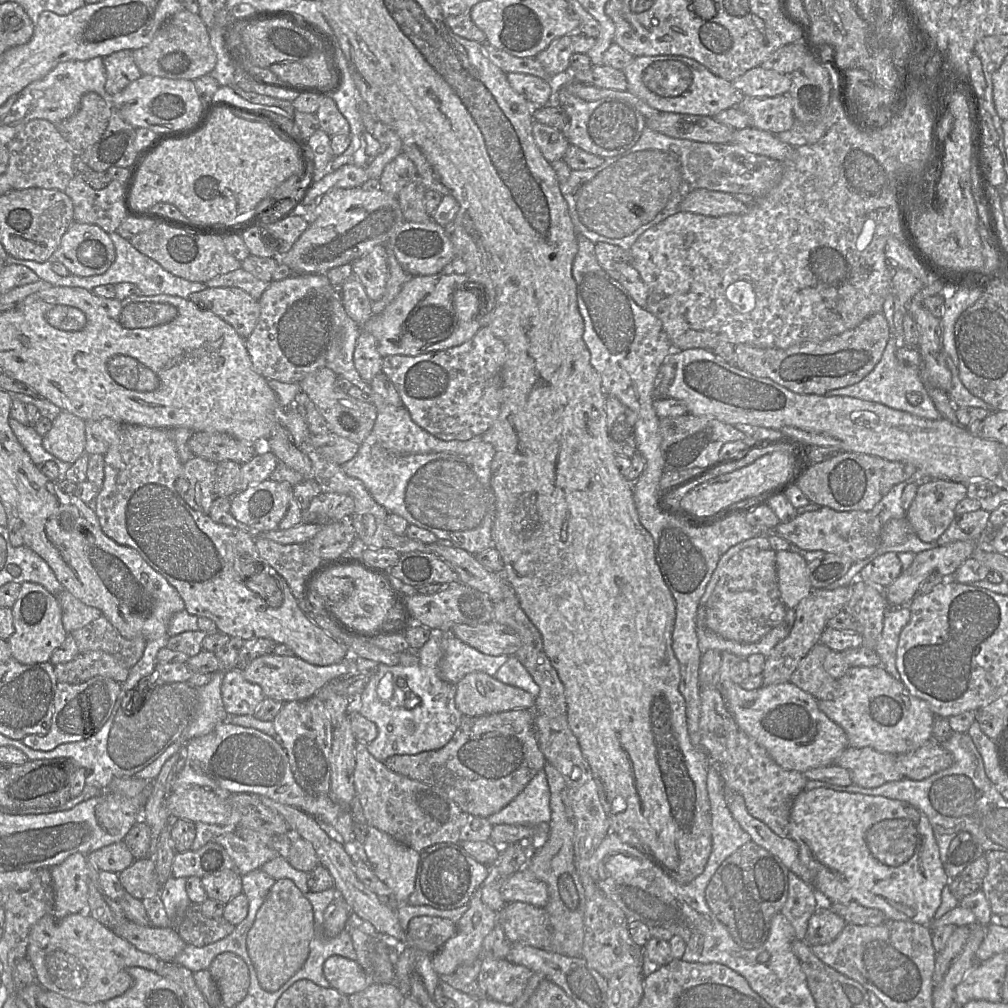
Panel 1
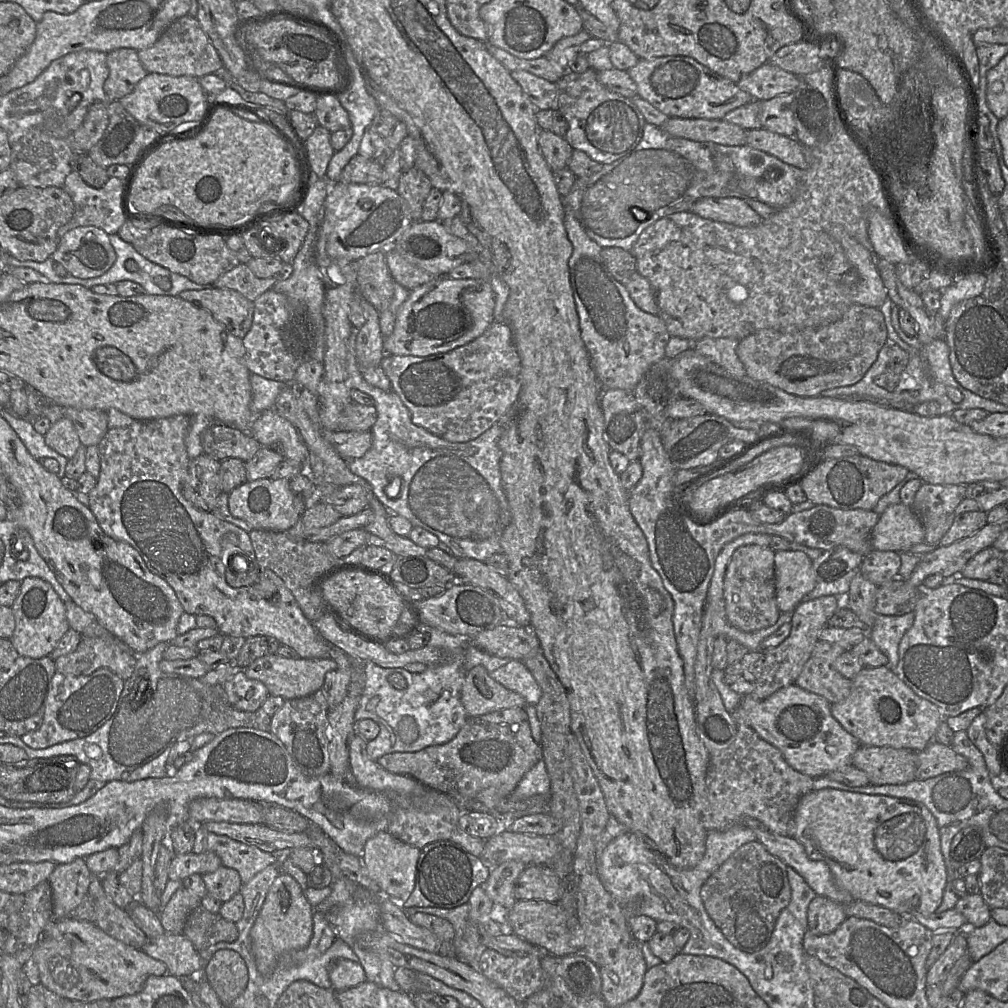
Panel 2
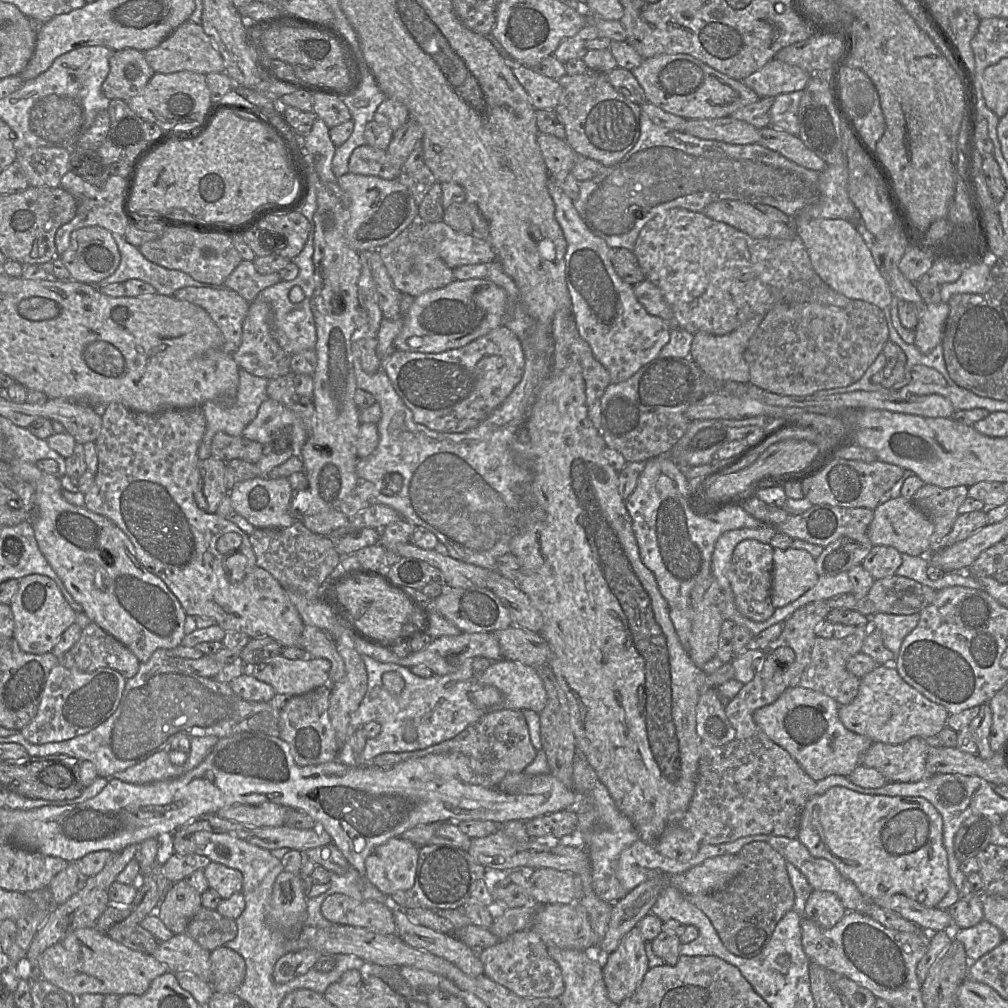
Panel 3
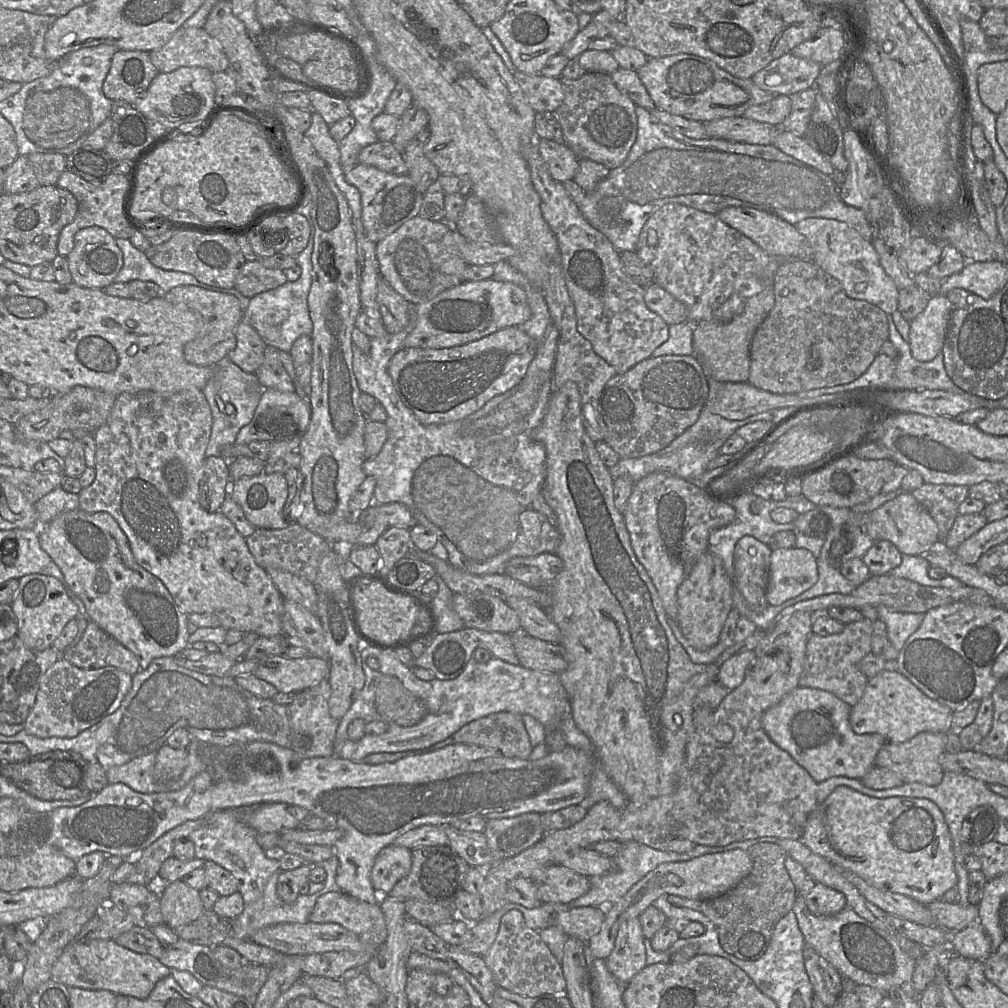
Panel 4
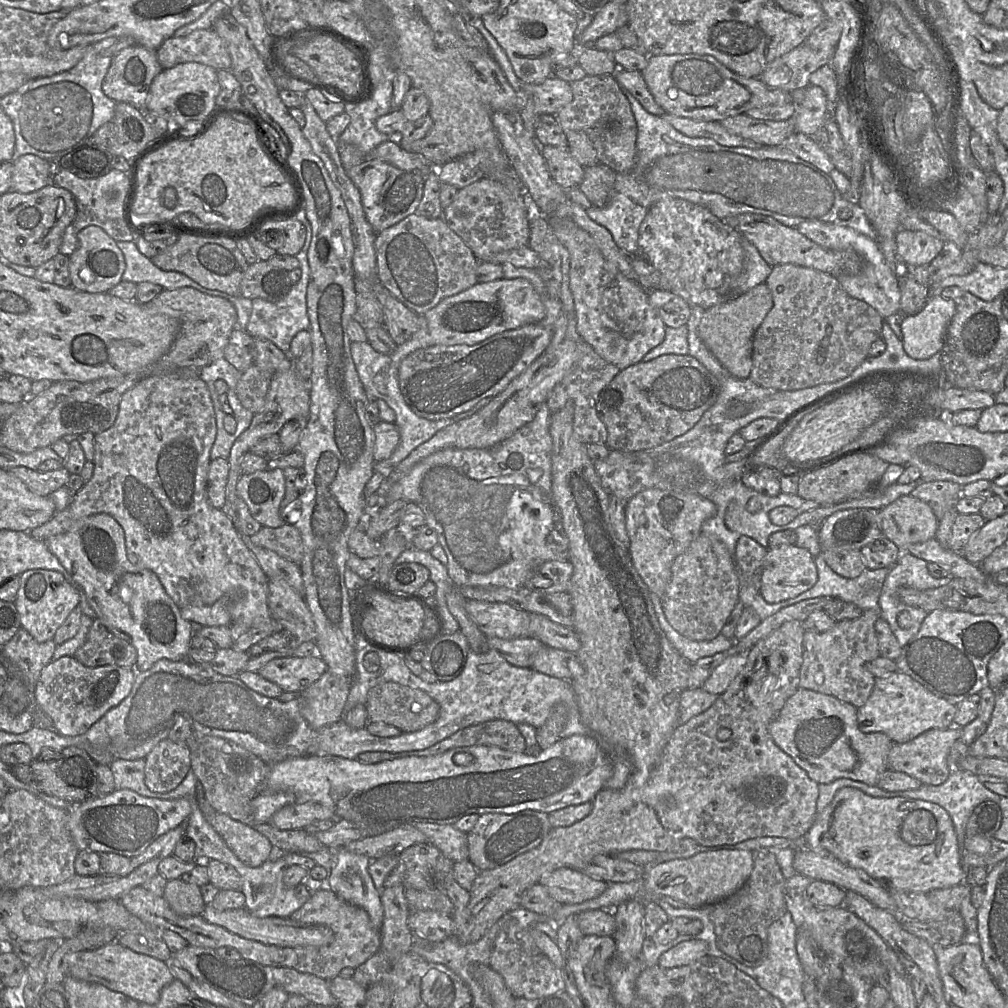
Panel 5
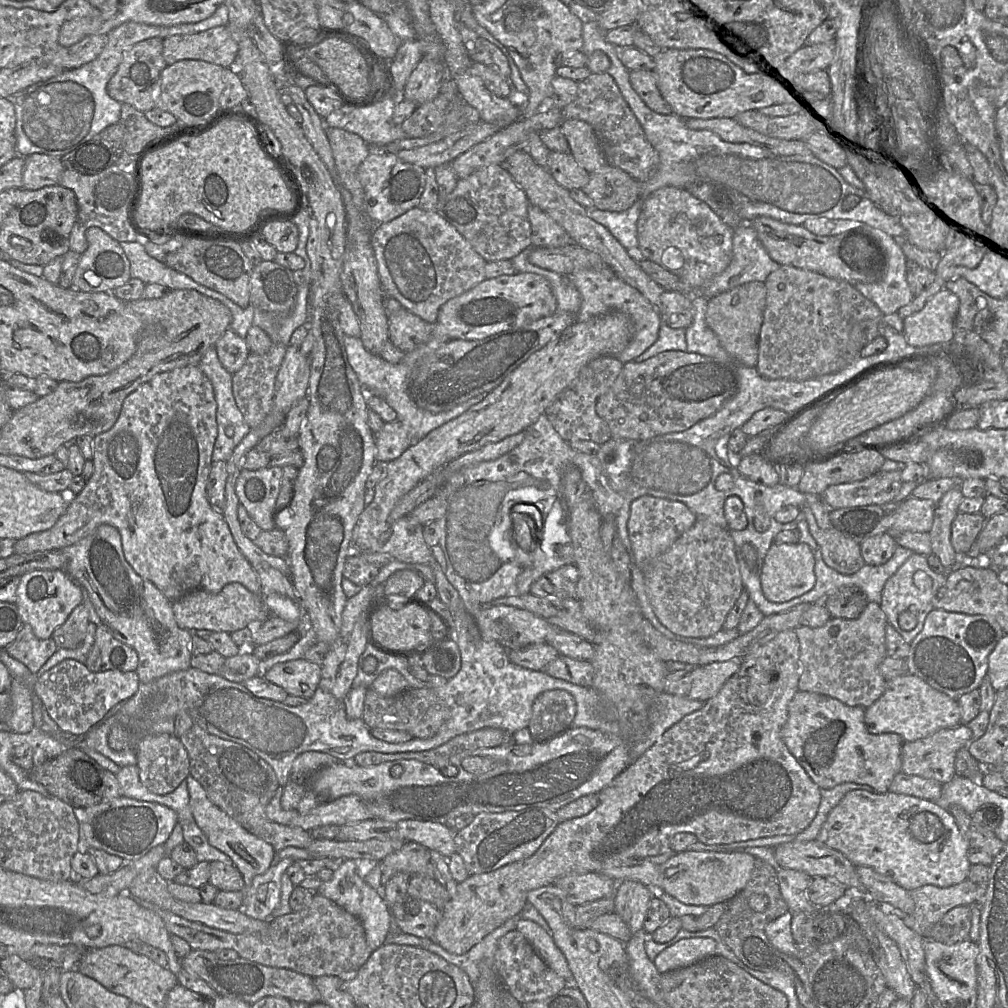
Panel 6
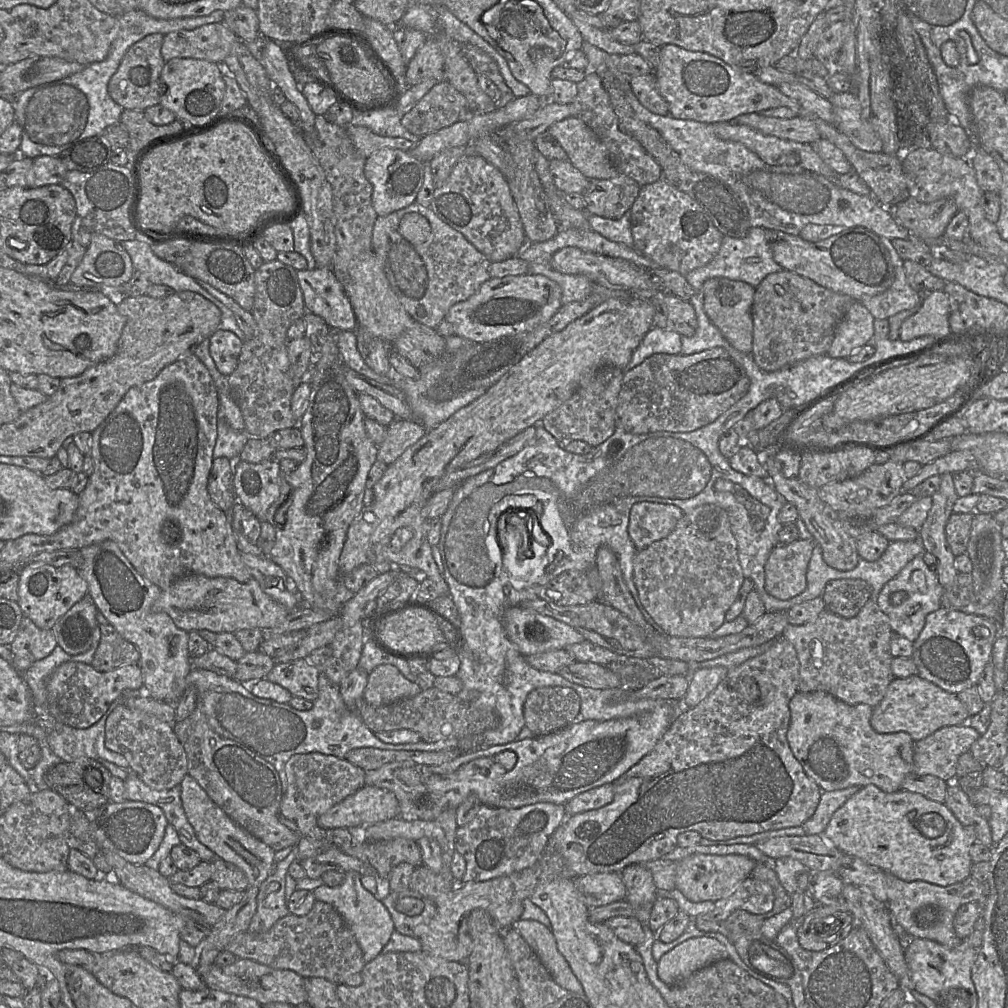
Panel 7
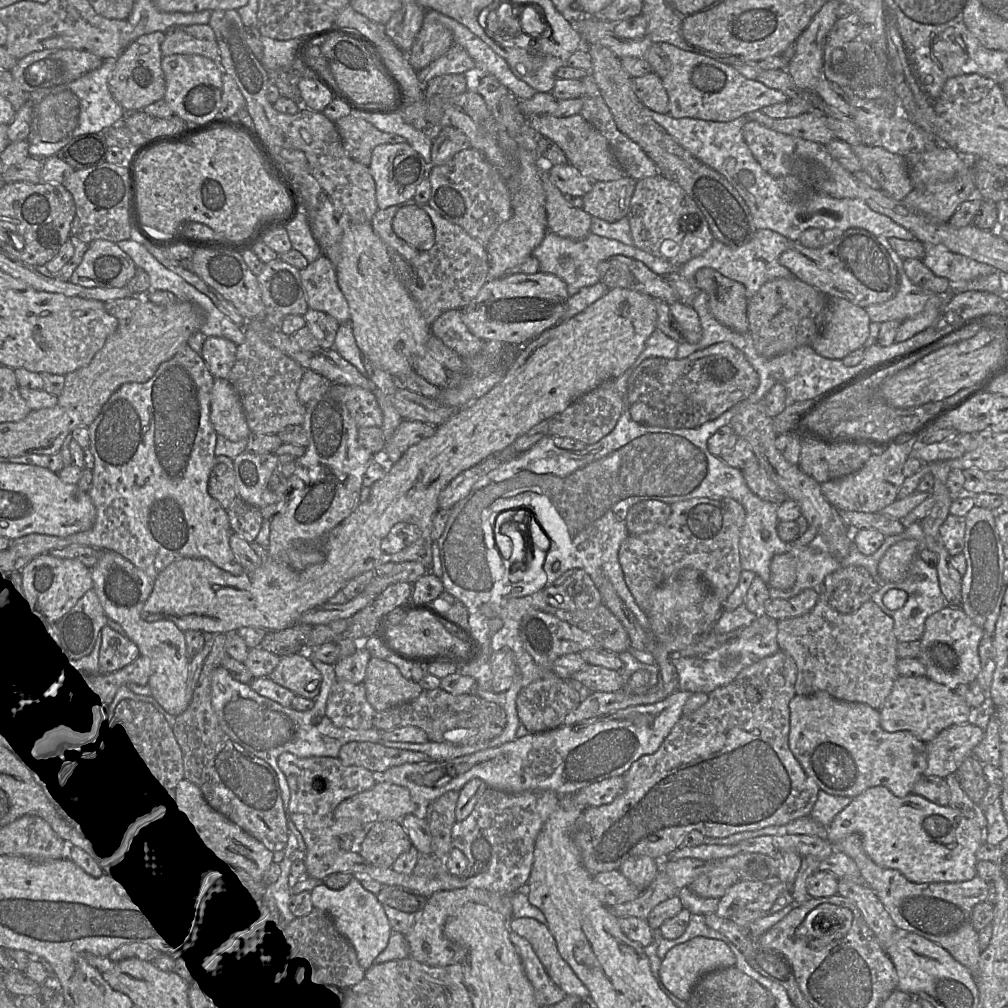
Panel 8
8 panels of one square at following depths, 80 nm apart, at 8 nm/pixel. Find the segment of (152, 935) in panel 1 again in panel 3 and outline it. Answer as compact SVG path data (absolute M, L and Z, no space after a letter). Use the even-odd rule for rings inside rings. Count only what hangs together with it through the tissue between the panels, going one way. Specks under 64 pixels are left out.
M186 933L174 935L165 942L159 942L152 956L165 964L174 974L181 972L194 974L211 984L210 952L202 948Z

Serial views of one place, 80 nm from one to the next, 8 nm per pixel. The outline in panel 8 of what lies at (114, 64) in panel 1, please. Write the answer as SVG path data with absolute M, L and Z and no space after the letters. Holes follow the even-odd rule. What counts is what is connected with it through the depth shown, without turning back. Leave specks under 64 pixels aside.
M164 32L144 34L130 43L117 58L109 80L109 89L114 99L126 112L143 110L146 106L164 99L166 93L165 76L161 67L161 44L165 39Z

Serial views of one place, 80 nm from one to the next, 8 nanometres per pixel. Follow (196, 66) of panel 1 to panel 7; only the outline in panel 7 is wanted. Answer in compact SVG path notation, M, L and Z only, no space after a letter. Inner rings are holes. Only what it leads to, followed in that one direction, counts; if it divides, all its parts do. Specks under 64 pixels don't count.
M211 23L193 30L178 30L164 35L161 55L165 62L173 58L207 60L222 65L236 39L239 39L224 23Z

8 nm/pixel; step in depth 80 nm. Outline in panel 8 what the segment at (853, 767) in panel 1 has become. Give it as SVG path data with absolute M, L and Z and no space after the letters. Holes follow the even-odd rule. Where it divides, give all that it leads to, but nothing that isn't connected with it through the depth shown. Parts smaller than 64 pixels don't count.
M972 723L952 725L927 742L925 776L946 778L955 774L963 761L984 738L984 730Z

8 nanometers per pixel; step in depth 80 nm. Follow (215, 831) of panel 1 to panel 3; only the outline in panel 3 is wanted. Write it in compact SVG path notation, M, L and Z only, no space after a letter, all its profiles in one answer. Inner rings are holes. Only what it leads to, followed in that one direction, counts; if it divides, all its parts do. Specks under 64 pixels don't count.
M200 830L194 834L194 842L195 854L206 856L212 862L221 863L226 867L241 872L243 876L242 894L247 894L253 891L268 872L281 862L274 857L269 850L250 844L245 840L228 833L211 833Z

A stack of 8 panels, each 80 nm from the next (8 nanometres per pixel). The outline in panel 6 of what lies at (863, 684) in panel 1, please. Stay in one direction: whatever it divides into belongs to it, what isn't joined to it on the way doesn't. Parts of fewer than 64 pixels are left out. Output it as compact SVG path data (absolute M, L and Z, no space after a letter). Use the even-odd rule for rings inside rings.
M906 674L887 680L884 693L866 708L864 721L871 734L896 733L904 742L913 742L940 729L961 724L961 709L957 700L934 689L918 676Z

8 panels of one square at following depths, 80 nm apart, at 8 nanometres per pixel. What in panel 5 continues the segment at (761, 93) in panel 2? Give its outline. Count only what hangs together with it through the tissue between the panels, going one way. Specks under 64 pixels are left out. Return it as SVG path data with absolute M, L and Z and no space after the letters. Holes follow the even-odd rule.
M801 44L789 53L772 61L766 69L756 78L771 88L792 92L810 85L810 75L824 65L828 65L833 57L833 50L813 50L806 44Z

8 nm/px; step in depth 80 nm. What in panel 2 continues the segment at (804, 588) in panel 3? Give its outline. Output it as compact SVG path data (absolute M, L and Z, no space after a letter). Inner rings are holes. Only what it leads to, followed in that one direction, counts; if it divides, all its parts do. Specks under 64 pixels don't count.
M775 551L776 602L783 612L794 612L816 586L813 561L801 551Z

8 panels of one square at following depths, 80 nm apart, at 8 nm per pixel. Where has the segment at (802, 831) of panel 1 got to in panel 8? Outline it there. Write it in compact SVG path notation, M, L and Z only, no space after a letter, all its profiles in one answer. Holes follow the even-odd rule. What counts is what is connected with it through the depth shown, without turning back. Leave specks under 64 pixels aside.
M875 786L853 798L825 830L825 839L835 844L850 834L860 836L868 857L878 866L898 870L915 883L964 882L977 875L976 852L985 842L984 830L950 806L937 805L926 798L908 794L899 798L884 786Z

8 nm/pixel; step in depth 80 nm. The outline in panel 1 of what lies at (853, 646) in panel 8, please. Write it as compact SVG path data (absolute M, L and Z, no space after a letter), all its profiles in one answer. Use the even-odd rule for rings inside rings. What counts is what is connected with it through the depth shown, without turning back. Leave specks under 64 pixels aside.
M821 642L816 644L800 661L789 682L817 700L835 698L837 679L831 677L823 667L824 659L830 651L832 650Z

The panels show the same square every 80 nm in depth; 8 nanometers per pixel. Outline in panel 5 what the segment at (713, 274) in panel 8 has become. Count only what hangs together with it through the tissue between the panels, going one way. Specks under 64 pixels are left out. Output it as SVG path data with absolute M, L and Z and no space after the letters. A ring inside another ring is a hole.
M762 283L730 301L705 310L698 326L699 337L732 376L749 378L753 368L753 338L772 307L771 291Z

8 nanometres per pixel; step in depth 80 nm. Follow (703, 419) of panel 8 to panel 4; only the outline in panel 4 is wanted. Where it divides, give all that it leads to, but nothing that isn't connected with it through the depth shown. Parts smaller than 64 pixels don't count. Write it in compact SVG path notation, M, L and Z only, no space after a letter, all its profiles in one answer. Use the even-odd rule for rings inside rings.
M664 355L647 358L625 373L615 375L605 384L599 397L599 413L607 427L602 442L608 444L620 458L639 458L656 453L697 422L707 403L708 394L708 379L696 356Z

